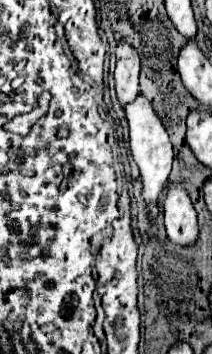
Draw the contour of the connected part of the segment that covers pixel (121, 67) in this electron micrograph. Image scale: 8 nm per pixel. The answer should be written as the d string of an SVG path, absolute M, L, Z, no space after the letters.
M118 42L114 78L116 78L116 96L122 108L132 104L140 94L138 74L140 74L140 58L136 50L132 50L132 46L124 42Z

